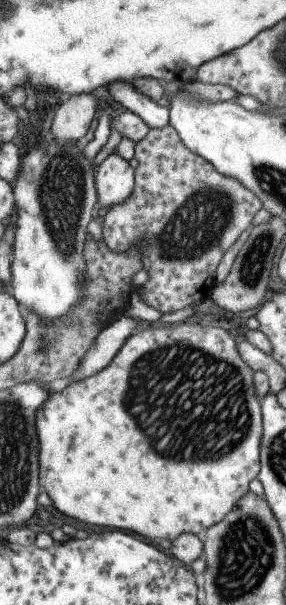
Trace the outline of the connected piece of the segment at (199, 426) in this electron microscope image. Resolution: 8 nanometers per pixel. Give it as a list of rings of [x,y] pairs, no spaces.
[[[177,323],[139,330],[131,334],[117,354],[103,370],[93,376],[87,376],[79,382],[67,384],[59,392],[48,392],[48,400],[35,412],[35,432],[39,442],[39,484],[49,496],[53,507],[61,514],[101,528],[115,528],[117,531],[137,534],[147,540],[170,540],[181,533],[199,534],[201,528],[208,529],[222,520],[235,502],[247,492],[247,484],[257,477],[259,472],[259,438],[261,438],[260,401],[253,390],[253,371],[241,361],[237,345],[225,329],[217,326]]]

